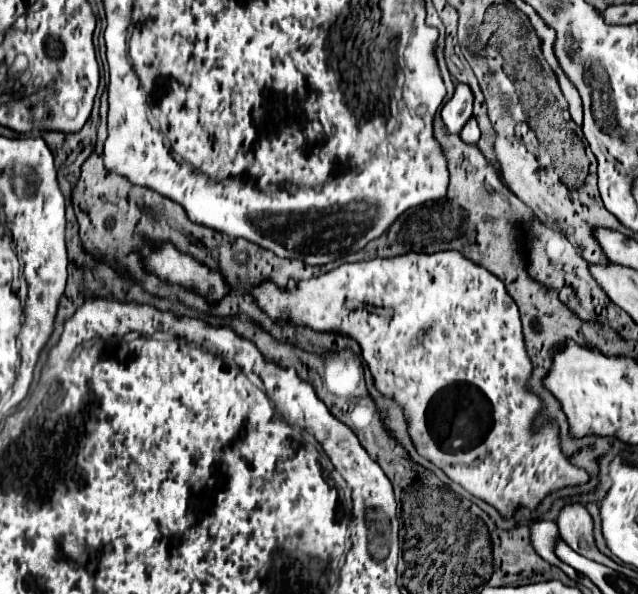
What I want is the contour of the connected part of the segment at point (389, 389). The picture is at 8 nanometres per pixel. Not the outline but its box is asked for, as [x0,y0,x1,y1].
[248,251,590,519]

